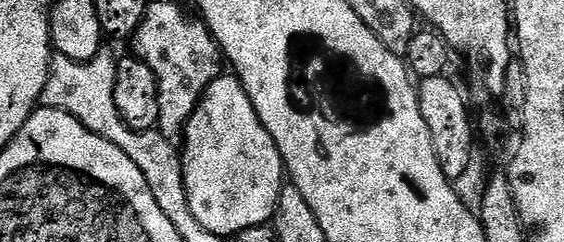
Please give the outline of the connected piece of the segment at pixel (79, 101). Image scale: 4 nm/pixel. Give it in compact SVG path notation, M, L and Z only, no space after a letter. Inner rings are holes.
M102 50L95 58L91 58L88 64L75 62L66 56L54 55L49 66L47 86L43 86L43 94L41 95L40 103L44 105L44 107L63 110L67 114L71 114L79 123L85 124L87 130L91 130L95 134L107 138L107 142L111 142L112 144L130 146L129 144L163 143L164 140L167 140L166 133L160 130L136 132L135 130L131 130L131 126L127 126L123 122L123 118L115 106L115 74L117 73L117 61L118 57L116 55L112 56L109 50Z

